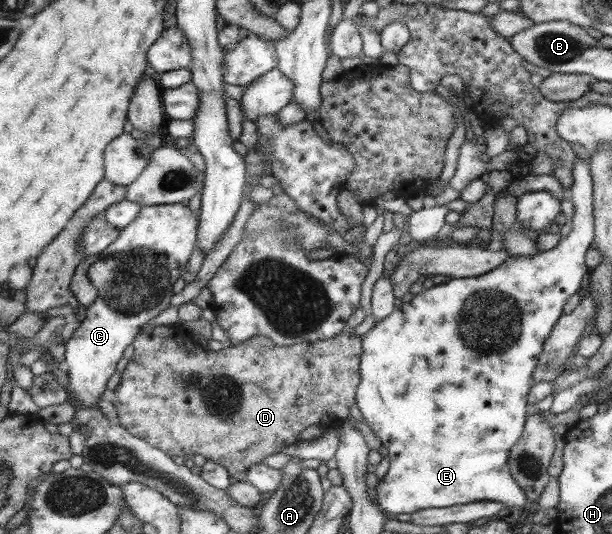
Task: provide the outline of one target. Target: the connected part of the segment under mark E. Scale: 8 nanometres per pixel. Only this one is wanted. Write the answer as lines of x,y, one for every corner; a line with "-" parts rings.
576,157
571,166
571,186
568,189
570,200
573,205
573,215
571,217
571,230
567,236
561,237
559,242
551,249
537,251
533,256
509,256
497,268
489,270
479,276
467,278
450,278
443,284
433,285
429,289
421,289
413,296
411,301
402,303
399,307
393,307
383,320
376,322
369,331
361,336
362,357
359,364
361,382
358,385
358,396
355,403
363,416
364,422
379,439
380,445
387,448
389,467
388,472
378,479
375,486
375,506
383,513
389,514
411,514
426,508
445,508
448,506
463,505
471,502
490,501
500,503
505,507
505,511
511,508
521,508
527,502
526,494
517,484
517,481
510,474
510,465
507,460
510,458
509,452
515,440
519,440
524,430
523,422
529,412
525,404
525,396
528,396
531,387
531,374
537,367
538,359
543,352
547,335
554,328
554,324
565,312
565,304
570,296
573,296
579,289
579,284
583,282
583,276
587,274
587,266
583,262
585,252
589,244
594,242
594,216
593,216
593,196
592,178
589,166
580,158

